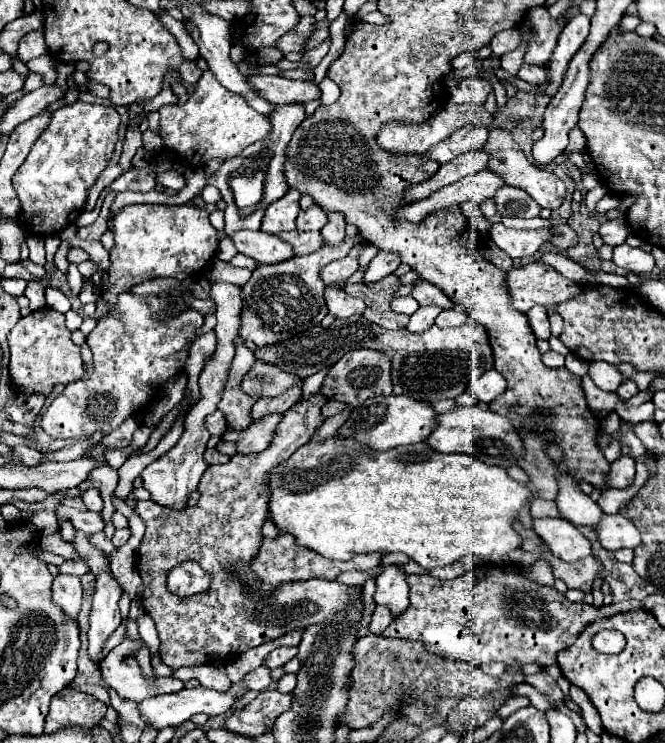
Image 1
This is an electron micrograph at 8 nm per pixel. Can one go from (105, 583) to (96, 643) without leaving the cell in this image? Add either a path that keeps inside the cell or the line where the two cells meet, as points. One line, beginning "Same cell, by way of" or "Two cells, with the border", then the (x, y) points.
Same cell, by way of (105, 613)

